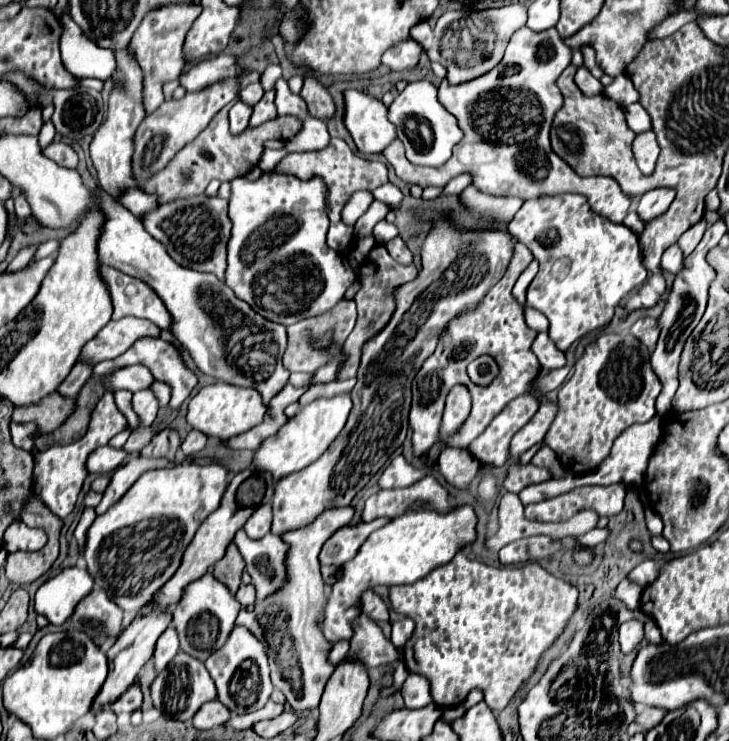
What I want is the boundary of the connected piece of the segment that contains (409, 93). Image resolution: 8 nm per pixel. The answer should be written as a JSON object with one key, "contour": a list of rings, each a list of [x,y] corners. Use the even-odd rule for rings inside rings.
{"contour":[[[426,79],[408,83],[406,89],[398,93],[398,97],[392,101],[388,109],[388,121],[396,125],[396,135],[404,144],[406,157],[415,165],[428,167],[444,165],[452,155],[452,147],[462,139],[462,131],[456,123],[456,117],[450,115],[438,103],[436,87]],[[412,141],[424,141],[424,150],[416,149]]]}

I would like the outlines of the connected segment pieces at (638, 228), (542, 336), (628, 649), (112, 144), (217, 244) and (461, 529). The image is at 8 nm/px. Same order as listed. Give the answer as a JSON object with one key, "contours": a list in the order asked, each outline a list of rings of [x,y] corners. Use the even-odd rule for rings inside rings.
{"contours":[[[[631,210],[623,224],[626,225],[629,229],[632,229],[632,231],[634,231],[638,236],[640,236],[646,223],[638,217],[636,211]]],[[[538,333],[534,343],[532,343],[532,351],[538,357],[542,367],[550,367],[550,369],[560,369],[566,365],[564,353],[560,353],[560,349],[556,349],[556,345],[550,341],[550,337],[546,333]]],[[[638,619],[626,621],[620,625],[620,645],[622,653],[632,653],[644,643],[644,623]]],[[[116,51],[116,61],[118,67],[124,73],[124,87],[122,89],[112,89],[110,103],[108,103],[108,117],[100,125],[100,129],[94,133],[94,139],[90,143],[90,155],[94,161],[94,167],[98,171],[98,183],[100,187],[110,193],[112,197],[118,197],[122,189],[126,187],[138,187],[138,183],[132,179],[132,135],[140,121],[144,119],[144,107],[142,107],[142,71],[128,57],[128,51]]],[[[206,195],[190,197],[184,201],[172,201],[148,213],[148,217],[144,217],[144,227],[154,239],[158,239],[166,247],[168,255],[172,255],[174,261],[180,263],[182,267],[194,271],[208,271],[214,273],[218,279],[224,279],[226,243],[230,239],[230,227],[232,227],[224,203],[226,201],[218,197],[206,197]]],[[[470,505],[458,507],[448,515],[436,511],[414,511],[392,519],[388,525],[376,529],[368,535],[364,545],[358,549],[356,557],[342,565],[342,577],[330,585],[328,605],[324,611],[322,633],[328,643],[352,641],[352,623],[360,615],[360,597],[364,591],[376,585],[412,585],[426,577],[438,565],[448,563],[456,551],[476,537],[476,515]]]]}

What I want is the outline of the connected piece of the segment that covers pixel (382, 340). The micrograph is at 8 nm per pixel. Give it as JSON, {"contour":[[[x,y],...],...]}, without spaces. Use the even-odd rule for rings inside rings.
{"contour":[[[438,223],[426,235],[424,245],[422,245],[422,269],[420,269],[416,281],[410,281],[408,285],[400,285],[392,291],[392,297],[396,301],[396,309],[394,309],[392,319],[378,335],[368,339],[362,347],[362,361],[358,367],[358,383],[352,389],[354,407],[350,411],[346,427],[336,437],[336,441],[332,441],[332,445],[322,453],[320,459],[316,459],[312,465],[304,467],[298,473],[286,475],[284,479],[280,479],[276,483],[274,501],[272,501],[272,509],[274,509],[272,533],[284,535],[286,531],[308,525],[328,507],[350,505],[352,497],[386,463],[386,459],[396,451],[396,447],[400,447],[404,443],[404,437],[408,431],[408,421],[406,421],[408,411],[404,409],[406,407],[404,401],[406,401],[406,391],[408,391],[408,397],[412,397],[412,393],[410,393],[412,379],[420,371],[426,357],[434,353],[438,339],[440,339],[440,333],[444,333],[444,329],[448,329],[450,321],[456,319],[460,313],[466,313],[466,311],[474,309],[476,305],[480,305],[480,301],[486,297],[486,293],[492,289],[492,285],[496,285],[502,279],[502,275],[510,263],[514,243],[516,243],[516,239],[508,231],[460,233],[460,231],[452,229],[448,223]]]}

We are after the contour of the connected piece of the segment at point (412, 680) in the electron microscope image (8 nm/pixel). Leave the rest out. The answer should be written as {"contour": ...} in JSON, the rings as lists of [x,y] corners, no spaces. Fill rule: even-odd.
{"contour":[[[410,673],[408,679],[404,681],[402,697],[404,697],[404,701],[406,701],[406,707],[410,707],[410,709],[420,709],[420,707],[432,703],[430,685],[428,685],[426,677]]]}

